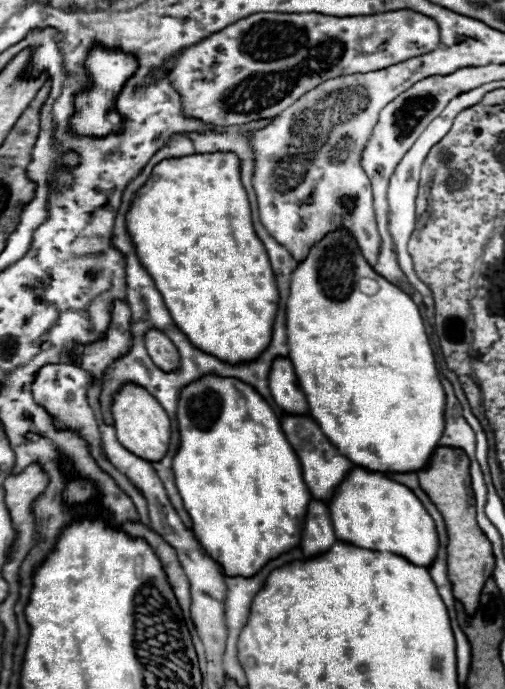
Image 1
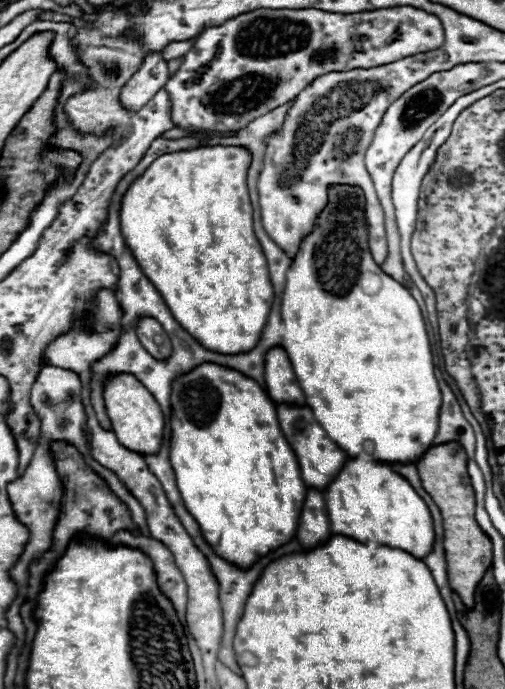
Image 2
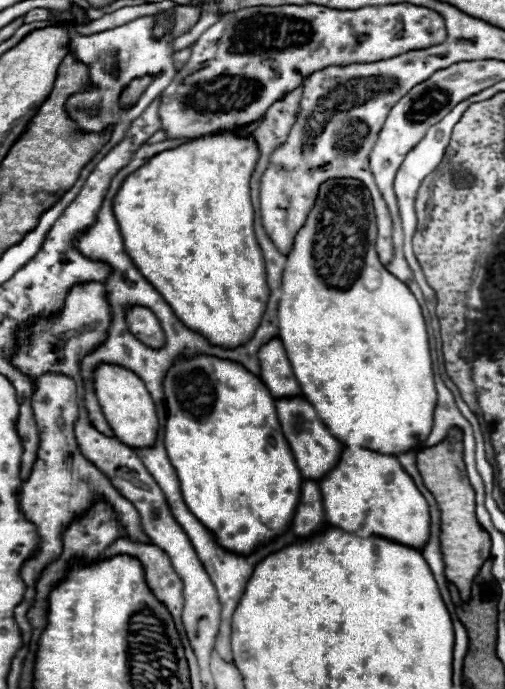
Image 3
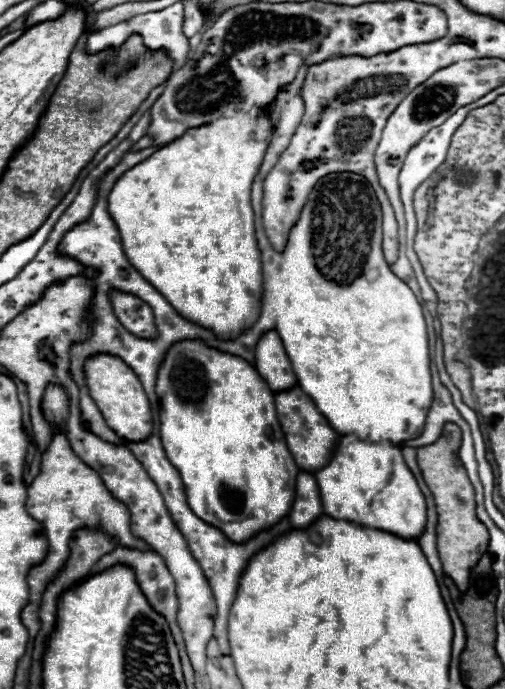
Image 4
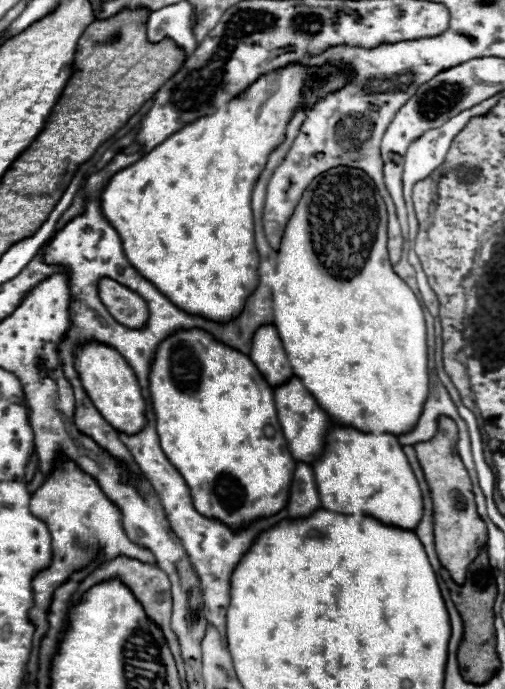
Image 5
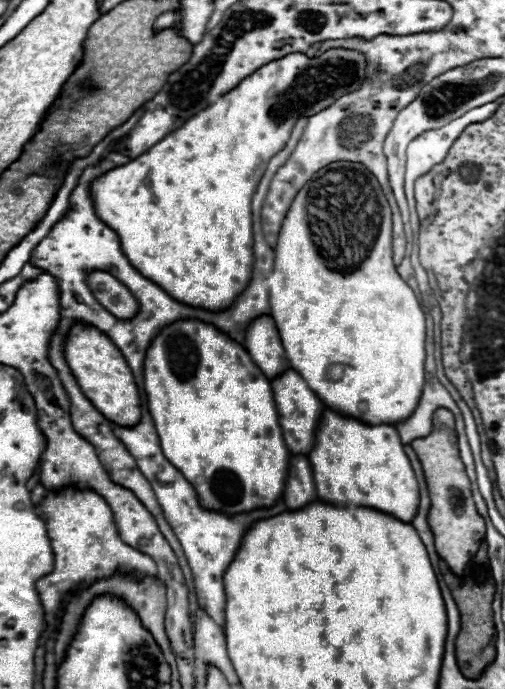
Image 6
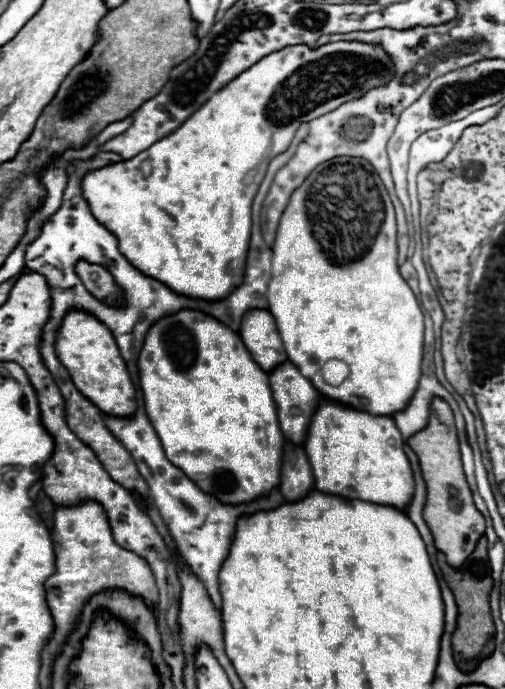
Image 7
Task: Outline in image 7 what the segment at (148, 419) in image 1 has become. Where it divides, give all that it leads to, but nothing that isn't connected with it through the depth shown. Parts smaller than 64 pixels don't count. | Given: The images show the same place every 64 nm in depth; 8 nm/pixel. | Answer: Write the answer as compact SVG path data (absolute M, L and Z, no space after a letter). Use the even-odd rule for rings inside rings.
M72 308L66 312L56 332L56 356L68 370L76 388L94 402L102 412L116 416L132 416L136 410L136 388L130 380L126 362L122 360L112 332L92 314Z

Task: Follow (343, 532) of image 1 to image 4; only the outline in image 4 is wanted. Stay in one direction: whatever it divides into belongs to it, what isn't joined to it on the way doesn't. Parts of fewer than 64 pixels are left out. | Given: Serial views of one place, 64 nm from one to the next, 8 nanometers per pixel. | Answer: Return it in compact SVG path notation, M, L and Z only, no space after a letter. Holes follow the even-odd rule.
M338 436L330 462L316 472L324 512L336 520L374 526L402 538L418 538L426 524L426 500L404 462L400 446L386 440L360 440Z

